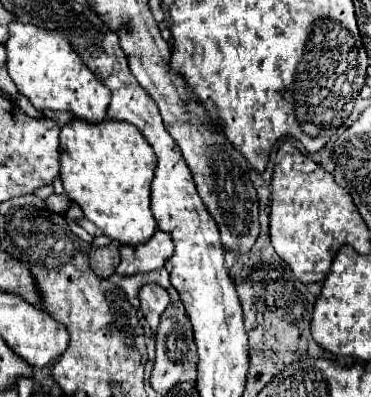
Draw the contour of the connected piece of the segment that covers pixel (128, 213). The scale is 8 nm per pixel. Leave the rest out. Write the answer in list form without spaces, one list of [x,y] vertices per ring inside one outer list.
[[[73,119],[69,125],[61,129],[59,143],[59,159],[61,159],[61,181],[67,197],[77,203],[83,215],[93,221],[103,235],[119,241],[121,245],[141,245],[149,241],[157,229],[151,213],[151,181],[153,181],[153,149],[133,125],[125,125],[123,121],[103,121],[103,123],[87,123],[81,119]]]

